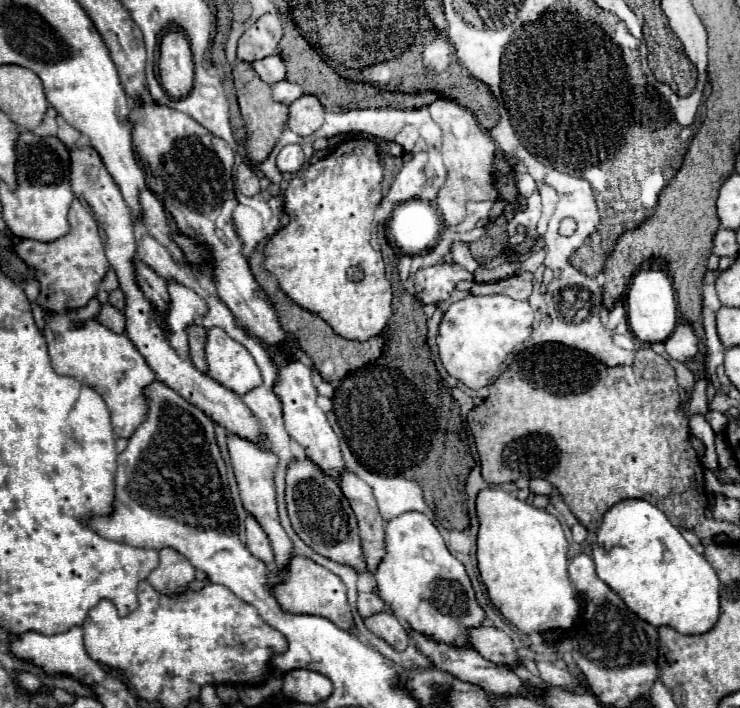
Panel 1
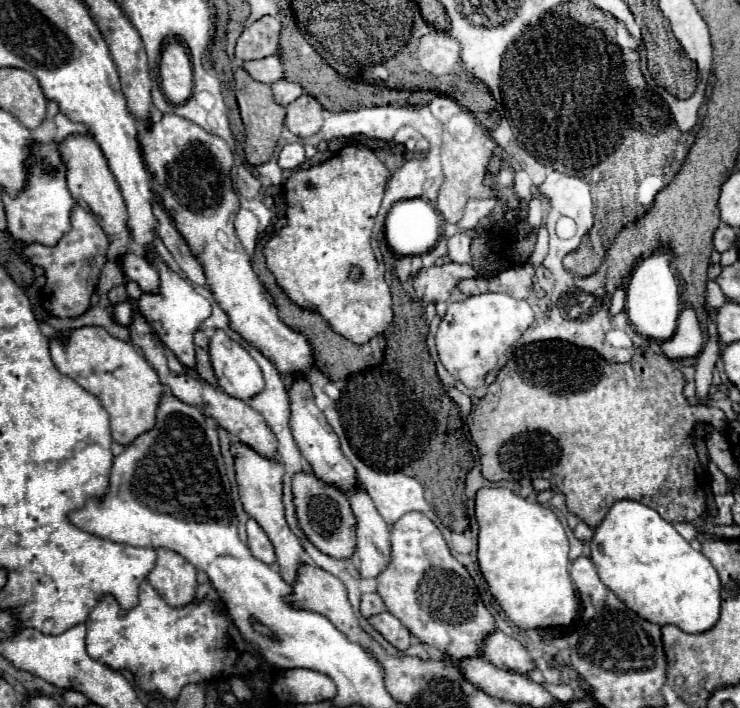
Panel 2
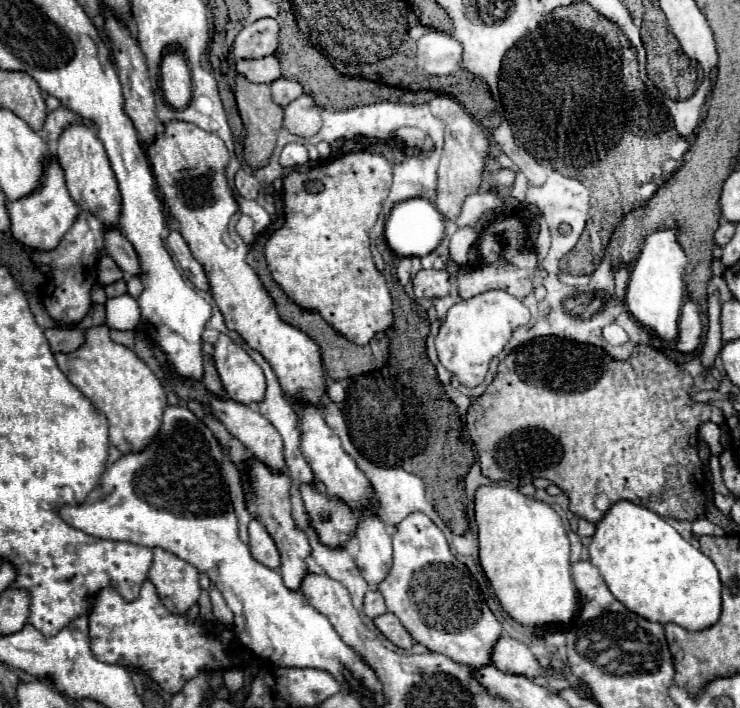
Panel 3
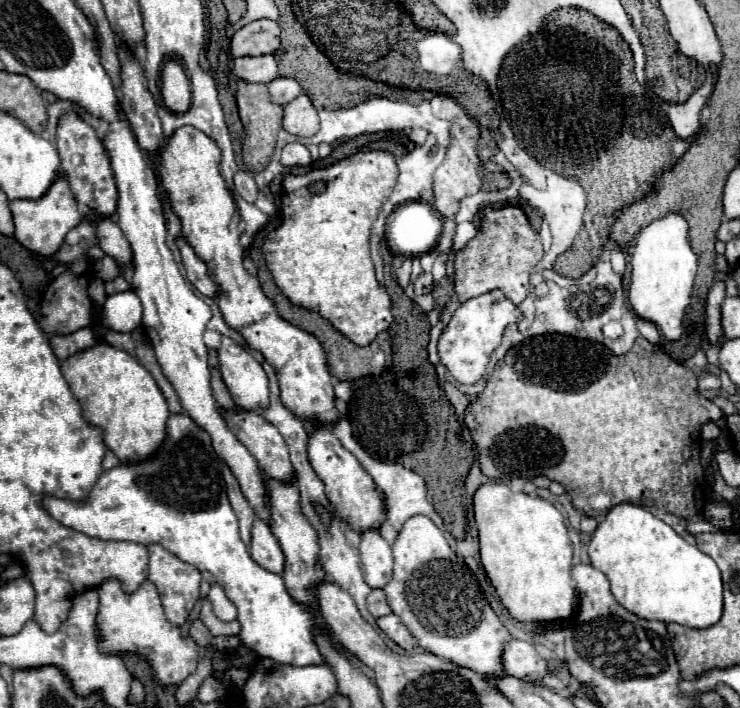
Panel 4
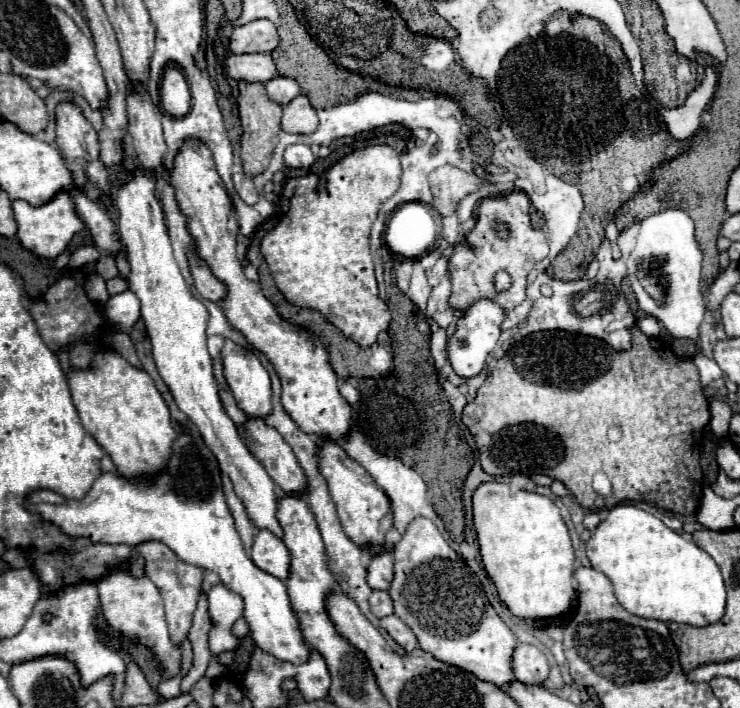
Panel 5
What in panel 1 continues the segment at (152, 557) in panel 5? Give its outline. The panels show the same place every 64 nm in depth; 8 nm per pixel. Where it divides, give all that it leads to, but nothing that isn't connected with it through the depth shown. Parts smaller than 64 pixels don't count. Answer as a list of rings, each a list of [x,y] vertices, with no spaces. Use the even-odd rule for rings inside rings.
[[[162,548],[160,550],[160,564],[156,570],[150,572],[148,582],[158,592],[164,592],[166,596],[178,596],[184,594],[194,582],[194,566],[176,550]]]

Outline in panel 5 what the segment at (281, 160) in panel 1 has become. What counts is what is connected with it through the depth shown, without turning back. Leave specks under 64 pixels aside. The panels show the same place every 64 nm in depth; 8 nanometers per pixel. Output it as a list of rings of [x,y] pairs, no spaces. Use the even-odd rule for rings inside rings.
[[[292,144],[284,152],[284,162],[292,168],[310,168],[316,162],[316,158],[306,144]]]

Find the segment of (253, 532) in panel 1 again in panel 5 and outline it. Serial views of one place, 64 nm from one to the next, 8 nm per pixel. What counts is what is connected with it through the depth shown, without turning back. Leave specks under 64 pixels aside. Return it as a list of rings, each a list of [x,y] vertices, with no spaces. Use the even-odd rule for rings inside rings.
[[[260,530],[256,534],[250,558],[258,568],[264,568],[264,572],[272,572],[272,576],[280,576],[280,580],[288,580],[288,568],[292,556],[286,544],[280,538],[272,536],[272,532]]]

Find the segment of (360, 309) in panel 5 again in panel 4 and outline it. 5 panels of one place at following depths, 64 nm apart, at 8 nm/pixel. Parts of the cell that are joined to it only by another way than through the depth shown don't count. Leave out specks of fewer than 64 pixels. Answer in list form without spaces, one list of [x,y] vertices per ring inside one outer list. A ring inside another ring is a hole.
[[[386,150],[356,152],[324,170],[312,170],[302,176],[284,176],[282,188],[282,224],[264,240],[262,252],[282,294],[296,306],[318,312],[338,332],[358,346],[368,346],[378,332],[393,322],[392,302],[374,276],[370,260],[370,228],[384,200],[392,194],[398,180],[396,158]]]

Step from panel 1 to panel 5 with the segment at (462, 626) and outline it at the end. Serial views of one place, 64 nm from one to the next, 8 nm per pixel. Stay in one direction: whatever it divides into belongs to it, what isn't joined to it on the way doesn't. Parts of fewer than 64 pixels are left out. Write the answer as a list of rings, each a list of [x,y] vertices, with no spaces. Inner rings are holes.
[[[412,520],[392,554],[394,580],[388,594],[394,600],[394,614],[412,628],[420,648],[440,662],[464,668],[498,688],[516,682],[516,676],[512,676],[512,648],[518,644],[516,634],[490,606],[478,576],[448,546],[432,520]]]

